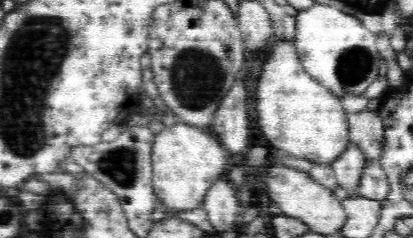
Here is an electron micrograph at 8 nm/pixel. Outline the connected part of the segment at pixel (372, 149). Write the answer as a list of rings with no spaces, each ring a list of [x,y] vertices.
[[[365,108],[357,113],[348,113],[349,139],[365,154],[366,160],[379,161],[384,148],[384,125],[376,110]]]

